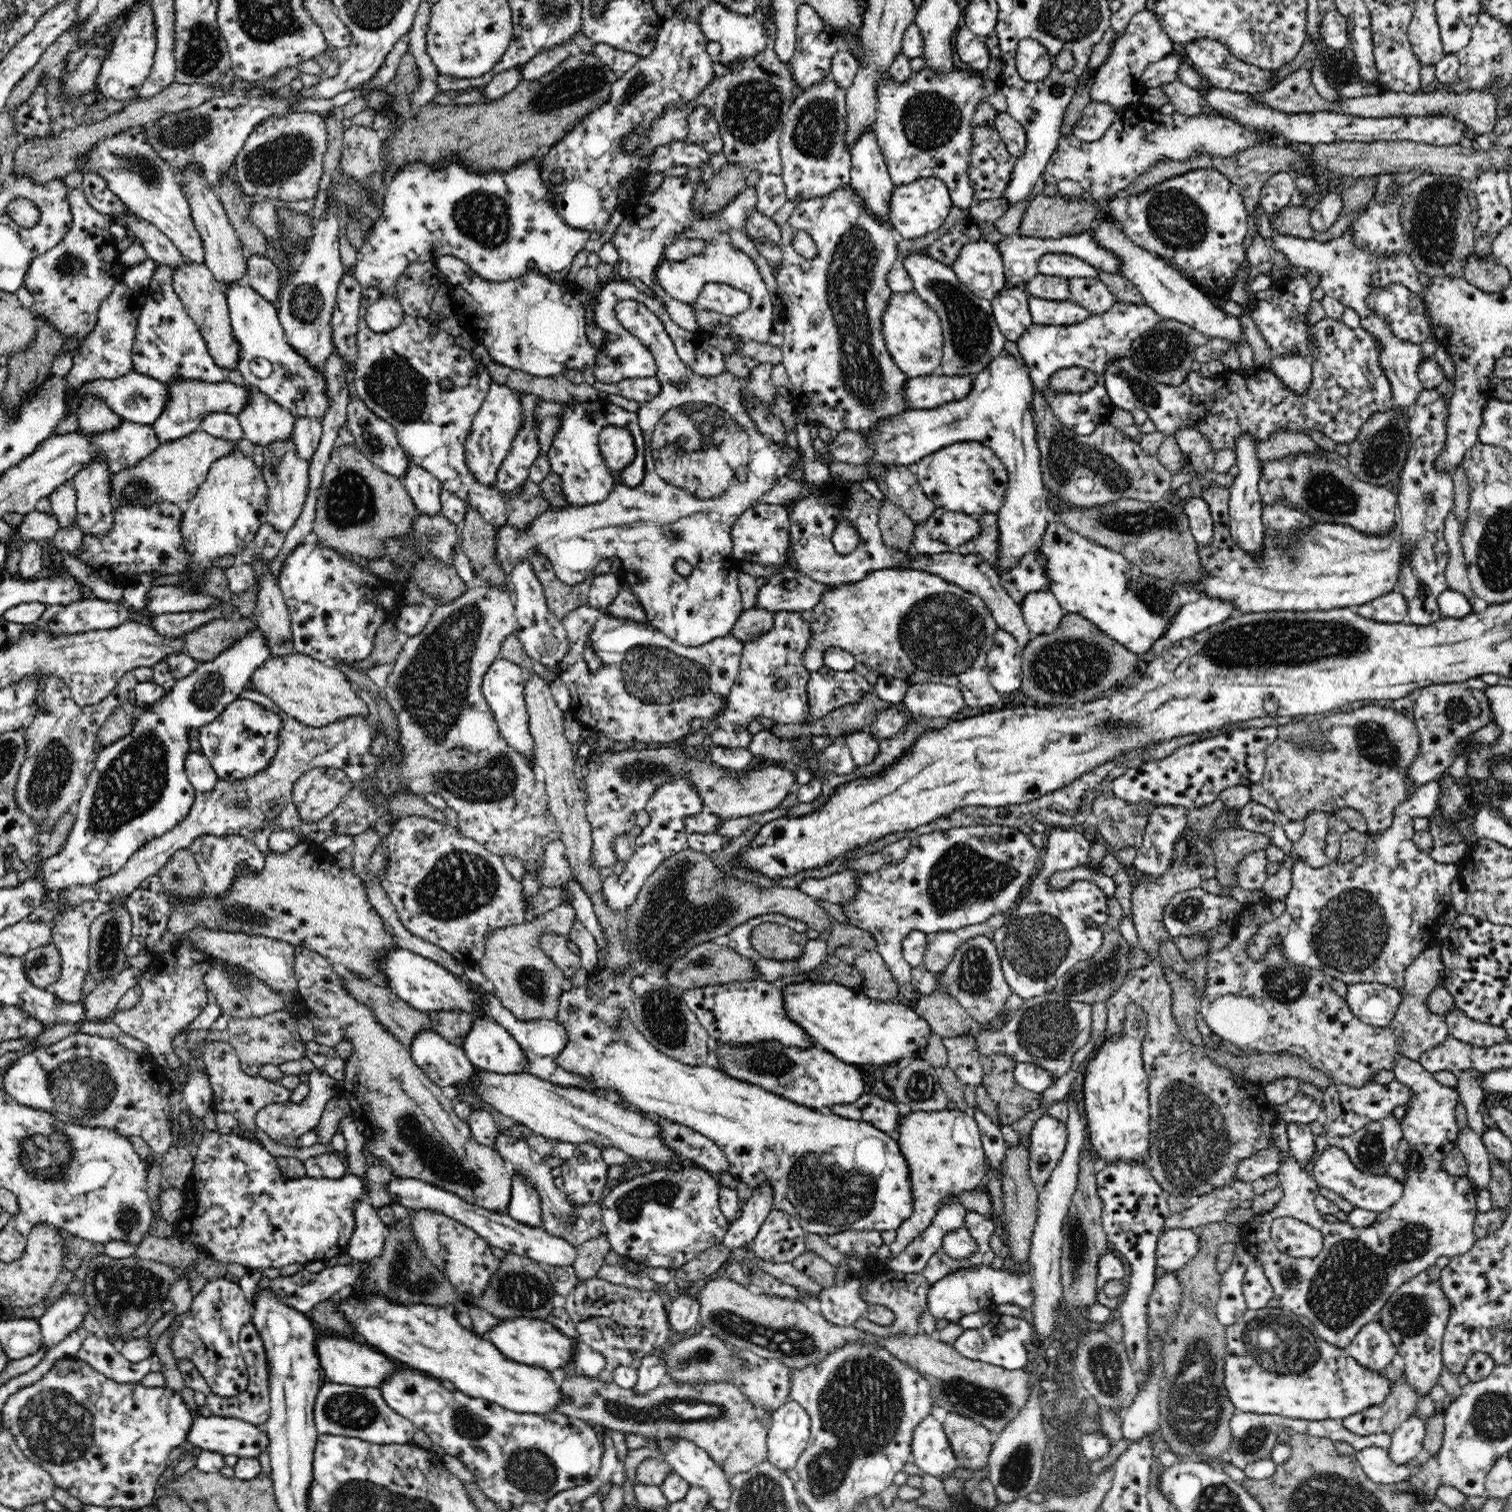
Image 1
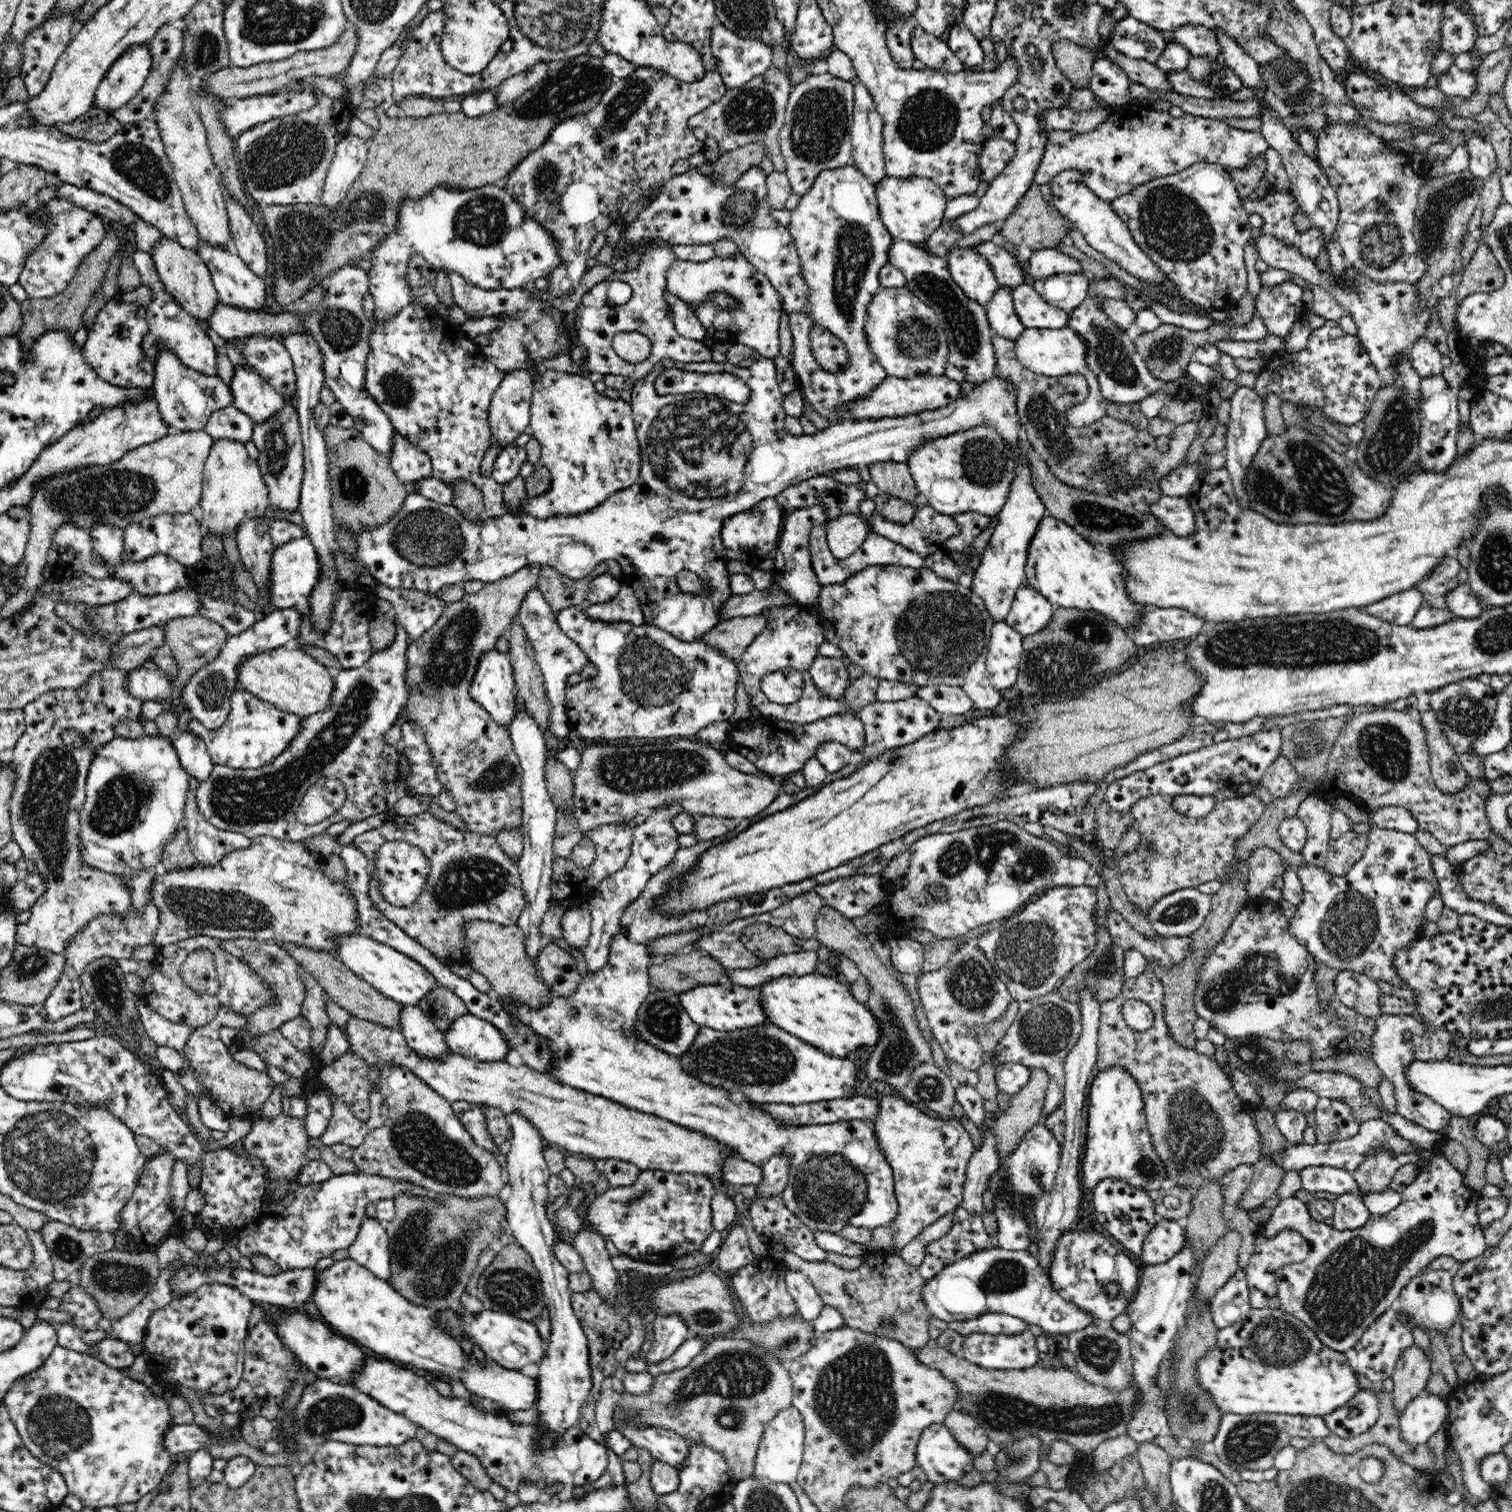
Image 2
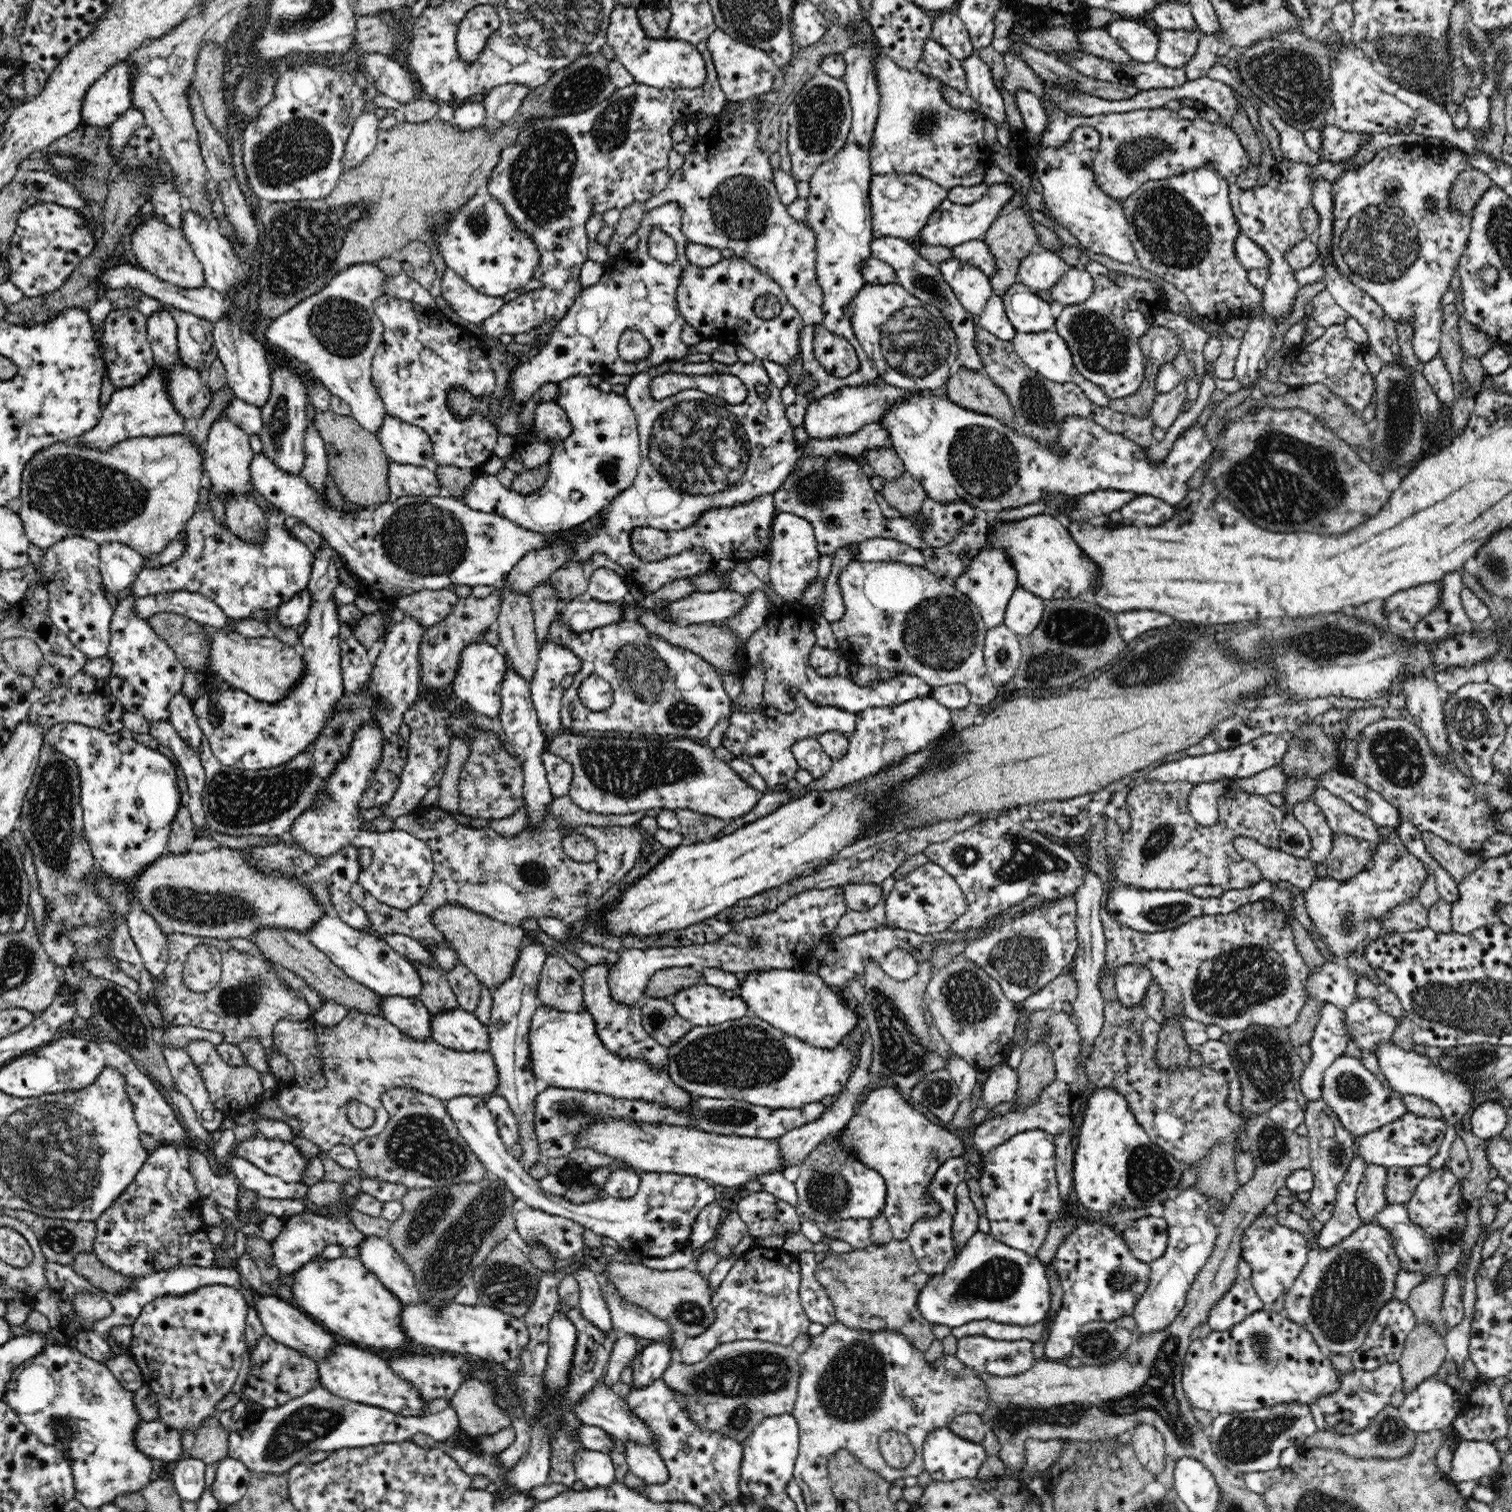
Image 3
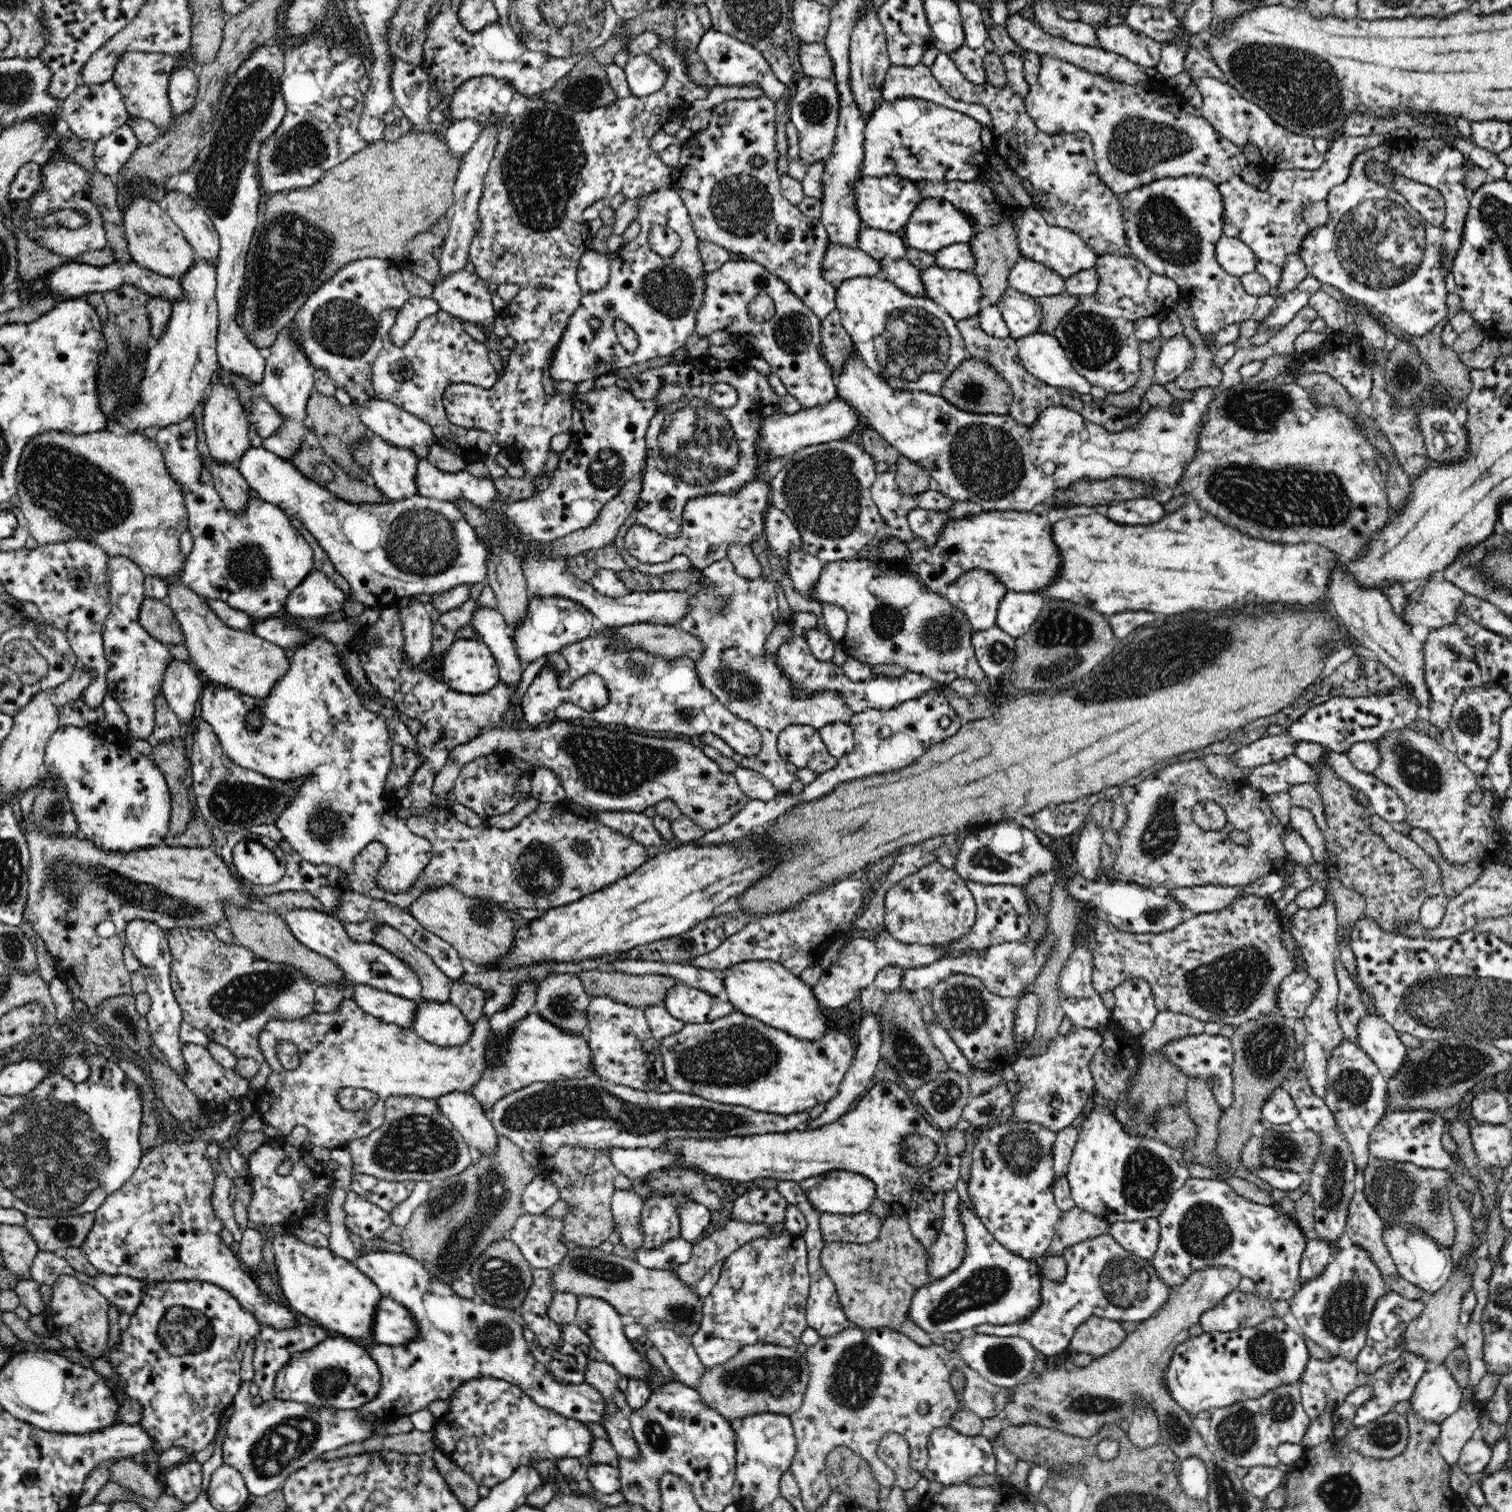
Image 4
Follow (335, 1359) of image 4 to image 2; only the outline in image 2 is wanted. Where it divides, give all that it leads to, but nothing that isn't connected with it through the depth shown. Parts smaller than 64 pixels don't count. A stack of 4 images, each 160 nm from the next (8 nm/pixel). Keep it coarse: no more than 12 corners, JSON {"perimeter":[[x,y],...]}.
{"perimeter":[[379,1356],[353,1386],[477,1456],[492,1482],[592,1484],[607,1449],[577,1425],[552,1449]]}

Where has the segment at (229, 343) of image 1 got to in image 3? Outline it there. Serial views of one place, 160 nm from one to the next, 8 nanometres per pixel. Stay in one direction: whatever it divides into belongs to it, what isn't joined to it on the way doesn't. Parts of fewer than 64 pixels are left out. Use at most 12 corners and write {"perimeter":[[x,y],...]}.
{"perimeter":[[144,217],[131,246],[140,266],[186,289],[206,285],[182,229]]}

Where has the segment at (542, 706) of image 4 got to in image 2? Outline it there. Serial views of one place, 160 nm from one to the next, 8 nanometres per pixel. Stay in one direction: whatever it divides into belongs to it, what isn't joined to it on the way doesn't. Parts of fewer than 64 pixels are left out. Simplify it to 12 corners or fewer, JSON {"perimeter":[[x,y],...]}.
{"perimeter":[[532,588],[517,619],[540,665],[549,731],[569,734],[566,678],[586,666],[557,614]]}

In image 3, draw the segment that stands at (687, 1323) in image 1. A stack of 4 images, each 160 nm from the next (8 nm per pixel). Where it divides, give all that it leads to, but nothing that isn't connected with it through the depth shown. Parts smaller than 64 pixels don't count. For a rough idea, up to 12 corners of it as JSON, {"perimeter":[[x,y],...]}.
{"perimeter":[[670,1341],[650,1342],[630,1366],[642,1388],[675,1360]]}

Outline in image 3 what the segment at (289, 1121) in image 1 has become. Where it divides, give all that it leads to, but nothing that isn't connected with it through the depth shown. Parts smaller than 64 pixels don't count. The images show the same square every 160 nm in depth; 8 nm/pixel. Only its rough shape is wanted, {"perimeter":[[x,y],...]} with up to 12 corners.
{"perimeter":[[258,1132],[236,1156],[287,1183],[302,1183],[308,1160],[292,1141]]}

